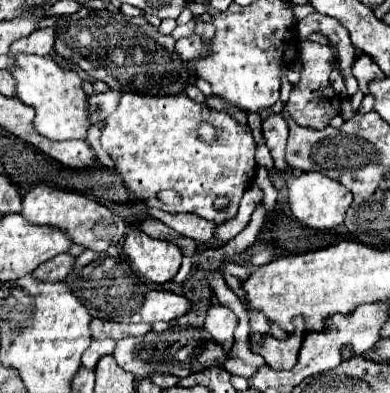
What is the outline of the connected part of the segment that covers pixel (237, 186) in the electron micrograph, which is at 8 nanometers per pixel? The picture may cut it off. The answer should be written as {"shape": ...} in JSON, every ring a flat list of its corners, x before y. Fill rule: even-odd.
{"shape":[[123,93,117,111,107,119,101,145,139,201,169,213,197,213,211,223,225,223,237,215,239,201,257,171,251,129,239,125,225,111,215,111,191,101,185,93,161,97],[201,123,211,123,217,129,217,137,223,139,223,145,205,143,197,133],[163,189,179,193,179,207,167,207,159,201,157,193],[217,197,231,199,229,209,215,211,213,201]]}

